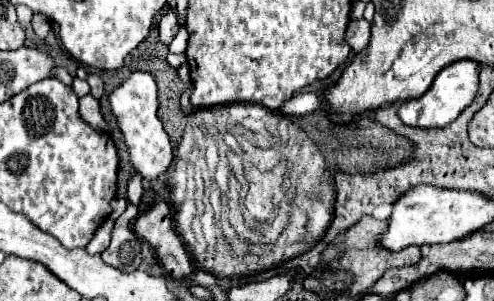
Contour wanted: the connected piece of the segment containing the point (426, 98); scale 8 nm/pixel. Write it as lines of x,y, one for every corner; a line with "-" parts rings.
462,59
462,61
450,63
448,67
444,67
436,75
432,87
422,97
408,99
408,101
400,103
398,117
408,127
420,127
420,129
446,127
462,113
462,109
466,109
472,103
476,91
478,91
478,63

